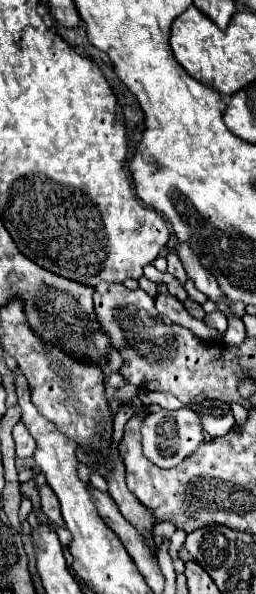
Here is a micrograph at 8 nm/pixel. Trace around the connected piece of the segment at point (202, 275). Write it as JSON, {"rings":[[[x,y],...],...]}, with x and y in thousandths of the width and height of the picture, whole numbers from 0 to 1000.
{"rings":[[[691,411],[691,431],[707,434],[715,441],[715,451],[730,458],[730,468],[746,468],[762,475],[762,485],[785,488],[816,505],[832,505],[840,512],[871,508],[879,505],[879,495],[871,488],[855,485],[848,471],[832,468],[832,461],[816,461],[816,455],[801,455],[785,444],[777,444],[777,434],[754,428],[754,421],[738,421],[738,414],[715,414],[715,411]]]}

